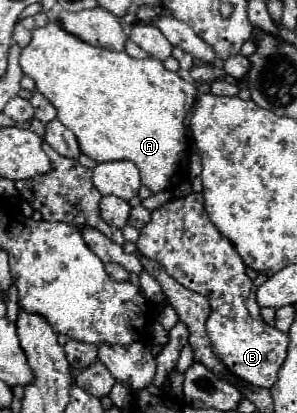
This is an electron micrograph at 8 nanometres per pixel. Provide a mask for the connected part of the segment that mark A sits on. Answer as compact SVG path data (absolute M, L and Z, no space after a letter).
M57 23L35 29L31 43L21 51L21 69L29 75L37 91L43 93L57 109L57 119L69 127L81 147L81 153L103 161L133 161L141 173L143 185L151 193L173 191L189 175L189 139L183 121L197 101L193 83L183 81L177 73L167 71L155 57L133 59L123 51L109 51L83 43L81 39L65 33Z

